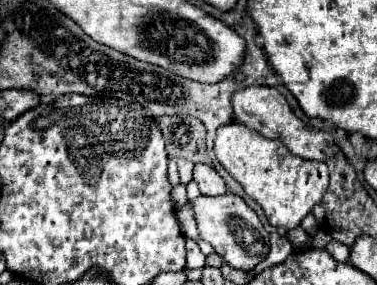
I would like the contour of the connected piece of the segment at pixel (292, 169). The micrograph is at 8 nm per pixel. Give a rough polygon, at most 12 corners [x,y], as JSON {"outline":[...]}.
{"outline":[[243,123],[217,129],[215,155],[277,229],[323,199],[325,163]]}

